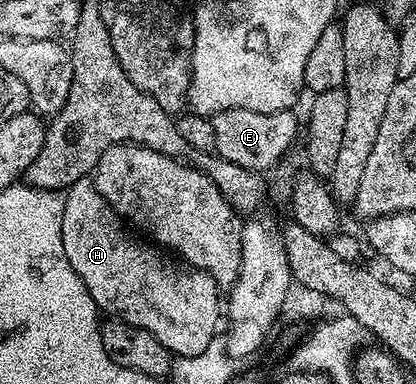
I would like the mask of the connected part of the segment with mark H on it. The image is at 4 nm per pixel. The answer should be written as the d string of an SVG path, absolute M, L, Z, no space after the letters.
M93 177L81 178L76 180L76 184L66 187L62 203L64 256L68 256L68 264L72 264L76 276L80 276L97 309L111 319L148 332L171 355L186 358L186 290L174 290L176 274L162 274L162 270L168 270L168 264L174 263L175 259L163 253L157 245L145 246L137 242L129 234L131 231L124 225L123 219L106 203L104 196L100 196Z

